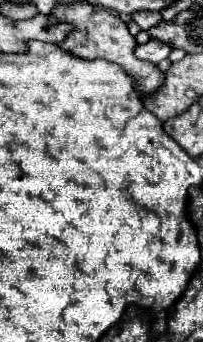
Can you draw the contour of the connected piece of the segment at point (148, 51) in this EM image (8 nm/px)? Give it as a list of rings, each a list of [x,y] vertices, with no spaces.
[[[149,40],[147,44],[139,44],[135,48],[135,56],[139,60],[147,60],[147,62],[153,62],[153,64],[165,60],[169,56],[169,52],[171,52],[171,46],[159,42],[159,40]]]

